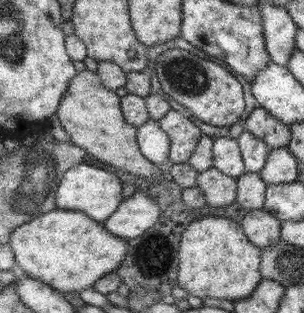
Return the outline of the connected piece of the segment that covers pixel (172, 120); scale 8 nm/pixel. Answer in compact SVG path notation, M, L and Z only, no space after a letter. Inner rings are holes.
M173 108L162 117L159 124L170 138L169 165L187 162L203 135L200 128Z

